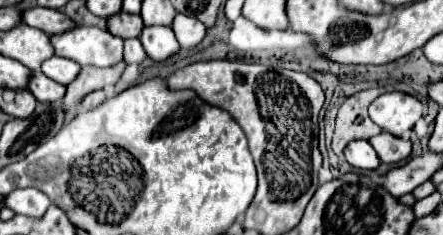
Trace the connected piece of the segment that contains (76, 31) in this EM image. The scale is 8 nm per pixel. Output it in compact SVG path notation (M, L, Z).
M75 25L69 31L51 35L55 55L73 59L79 65L111 67L123 59L123 39L99 27Z

